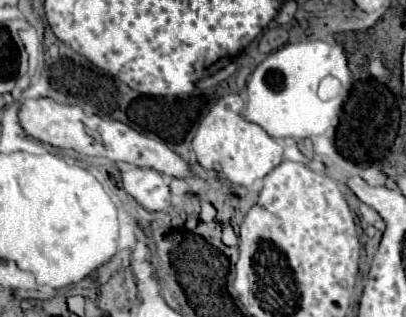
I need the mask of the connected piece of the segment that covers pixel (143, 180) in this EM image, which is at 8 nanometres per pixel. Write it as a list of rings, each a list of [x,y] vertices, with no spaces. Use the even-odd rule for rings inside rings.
[[[129,168],[121,170],[123,188],[147,210],[165,210],[169,200],[167,180],[151,168]]]

